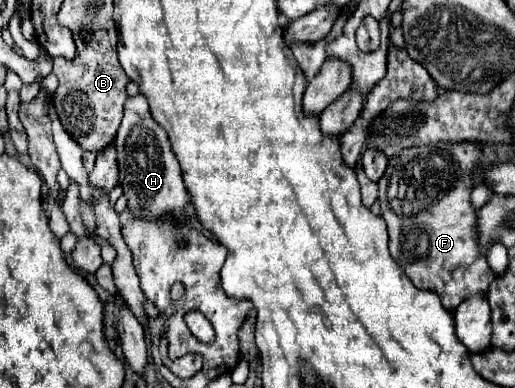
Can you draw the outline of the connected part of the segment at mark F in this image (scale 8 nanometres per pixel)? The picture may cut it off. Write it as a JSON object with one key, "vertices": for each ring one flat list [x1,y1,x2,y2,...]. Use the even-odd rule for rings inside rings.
{"vertices":[[462,142,462,144,428,144,428,146,416,146,416,148,408,148,408,152,400,152,400,156,394,156,392,160,388,160,388,168,384,172,384,176,378,182,378,202,380,202,380,216,386,220,388,224,388,234,390,234,390,254,392,258,404,268,406,276,410,278,410,282,420,288,420,290,430,290,436,292,444,304,446,310,454,310,458,308,460,302,464,302,470,296,476,294,486,294,490,282,494,280,494,276,488,272,488,262,484,256,478,254,476,248,476,210,470,204,470,190,472,190,472,174,474,170,478,170,480,166,480,148,476,142]]}

